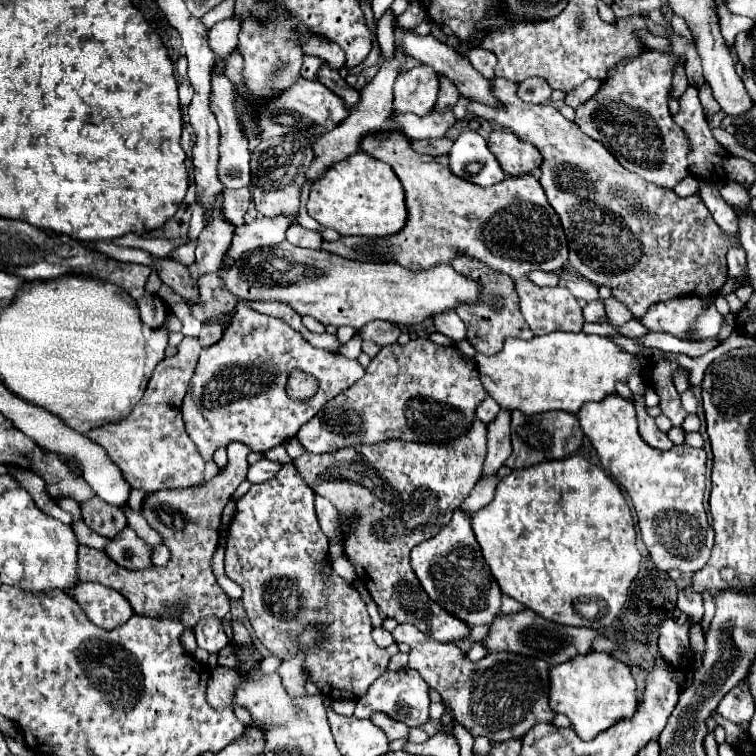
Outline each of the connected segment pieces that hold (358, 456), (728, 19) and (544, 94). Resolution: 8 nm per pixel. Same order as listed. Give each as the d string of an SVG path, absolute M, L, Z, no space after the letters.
M476 418L470 432L466 432L466 436L458 436L454 444L406 444L402 440L384 440L382 444L356 444L354 448L340 448L338 452L330 454L304 452L292 460L302 480L306 480L306 486L310 486L318 496L328 498L338 512L354 516L354 524L350 524L350 532L346 532L346 558L356 568L358 578L362 578L378 610L386 618L394 618L400 624L414 624L418 630L442 644L468 636L470 628L428 598L414 576L414 570L410 568L410 550L418 542L436 536L440 528L450 522L452 512L462 504L476 480L482 476L484 456L486 424Z
M726 6L720 8L718 14L720 14L720 34L722 34L722 38L724 38L724 42L726 42L728 48L732 48L734 38L736 38L738 32L748 30L748 28L754 24L754 22L748 20L748 18L742 18L742 16L734 16L734 14L730 14Z
M528 78L518 84L518 98L528 104L544 104L550 100L552 88L546 84L546 80L540 78Z

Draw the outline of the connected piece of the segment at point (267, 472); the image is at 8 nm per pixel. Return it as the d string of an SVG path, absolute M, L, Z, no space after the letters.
M262 458L262 460L258 460L256 464L252 464L252 466L248 468L246 480L248 480L250 484L258 484L258 482L264 482L264 480L272 478L278 470L280 470L280 464L270 462L268 458Z

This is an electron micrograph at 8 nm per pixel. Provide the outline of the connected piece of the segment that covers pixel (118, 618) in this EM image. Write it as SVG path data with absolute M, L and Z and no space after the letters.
M78 582L74 584L74 592L70 594L82 606L88 620L106 630L122 626L134 614L130 602L126 602L122 594L102 584Z

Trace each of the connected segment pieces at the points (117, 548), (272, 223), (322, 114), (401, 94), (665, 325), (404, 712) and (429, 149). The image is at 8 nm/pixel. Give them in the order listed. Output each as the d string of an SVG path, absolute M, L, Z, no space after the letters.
M124 528L116 534L116 538L110 540L110 544L106 544L104 552L122 568L144 570L152 566L154 548L144 542L132 528Z
M260 216L250 224L238 226L234 230L230 252L226 254L226 260L222 260L222 268L238 260L238 256L242 256L244 252L250 252L254 248L264 248L264 246L276 246L284 242L286 240L284 234L291 223L291 220L284 216L276 216L276 218Z
M300 78L290 90L282 92L278 98L262 100L256 108L258 126L260 126L260 138L272 138L272 136L284 136L284 134L308 134L310 138L322 136L322 132L312 132L318 128L324 128L326 132L338 126L346 116L348 108L344 106L342 98L338 98L334 92L330 92L320 82L312 82L306 78Z
M414 66L402 72L394 84L394 110L426 116L438 96L438 76L430 66Z
M688 296L688 298L674 298L674 300L664 300L658 304L652 304L648 312L638 318L648 330L652 332L668 332L678 338L690 340L688 338L688 328L702 312L705 312L706 305L698 296Z
M410 668L402 670L386 670L380 678L372 682L368 692L358 698L356 704L356 718L370 718L374 712L384 712L386 716L404 722L406 726L422 726L428 722L428 706L430 706L430 696L428 696L428 684L422 680L422 676Z
M438 138L438 140L412 140L412 148L420 154L430 154L430 156L442 156L450 152L452 142L448 138Z

